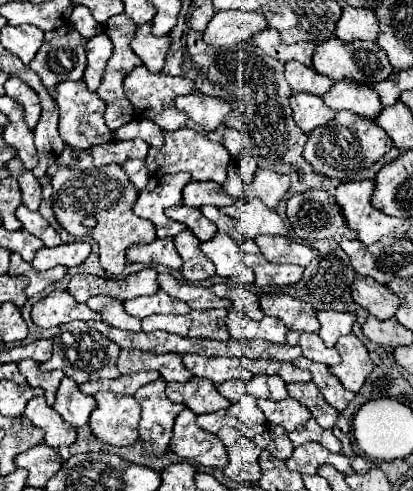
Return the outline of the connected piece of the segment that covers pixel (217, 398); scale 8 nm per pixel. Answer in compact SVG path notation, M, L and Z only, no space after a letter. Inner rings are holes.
M192 377L188 383L168 383L166 397L172 403L182 403L196 415L228 409L230 403L218 393L212 381Z

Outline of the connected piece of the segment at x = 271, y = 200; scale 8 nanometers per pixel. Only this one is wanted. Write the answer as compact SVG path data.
M258 169L256 177L250 185L244 185L244 201L252 201L252 197L258 197L264 201L264 205L268 205L270 209L276 209L278 201L288 193L290 189L290 177L282 175L282 173L274 173L274 171L264 171Z

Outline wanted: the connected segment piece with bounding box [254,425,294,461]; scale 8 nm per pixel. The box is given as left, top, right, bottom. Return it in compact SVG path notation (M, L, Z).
M268 425L262 435L254 437L254 441L256 441L256 445L260 449L270 451L274 457L278 457L282 461L286 461L294 451L294 447L292 447L292 443L290 443L290 439L288 439L288 435L286 435L286 431L282 427Z

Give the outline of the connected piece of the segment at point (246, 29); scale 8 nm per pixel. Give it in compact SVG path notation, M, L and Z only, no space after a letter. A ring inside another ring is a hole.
M220 11L216 13L206 31L204 41L208 45L236 45L248 41L252 35L262 33L266 29L266 21L262 13L244 13L244 11Z

